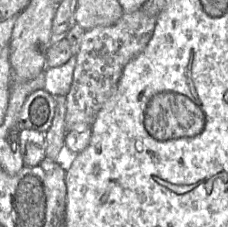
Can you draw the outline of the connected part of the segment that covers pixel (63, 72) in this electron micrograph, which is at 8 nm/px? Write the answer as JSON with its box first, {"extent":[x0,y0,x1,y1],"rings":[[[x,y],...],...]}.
{"extent":[30,55,76,96],"rings":[[[72,55],[62,66],[45,68],[35,79],[30,81],[32,92],[45,89],[53,96],[67,96],[72,84],[75,66],[76,55]]]}

